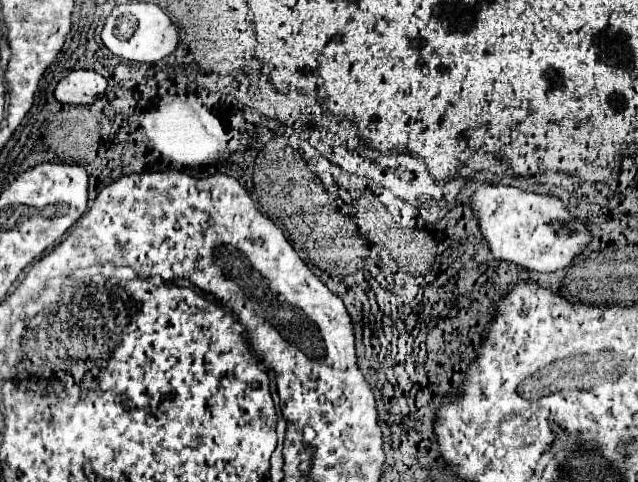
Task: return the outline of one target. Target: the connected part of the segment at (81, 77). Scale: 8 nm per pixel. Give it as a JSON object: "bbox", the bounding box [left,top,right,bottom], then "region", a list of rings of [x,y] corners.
{"bbox":[53,70,107,104],"region":[[[73,70],[55,88],[53,96],[61,104],[93,104],[105,94],[107,82],[93,70]]]}

